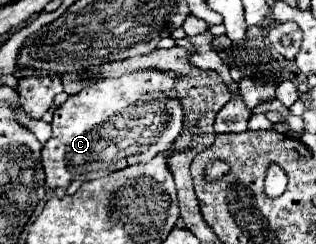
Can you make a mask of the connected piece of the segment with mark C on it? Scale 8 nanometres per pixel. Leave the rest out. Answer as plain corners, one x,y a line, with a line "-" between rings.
135,70
119,78
87,84
53,112
53,136
43,144
41,164
49,188
67,188
71,180
87,182
131,164
149,162
183,132
183,108
173,98
177,76
165,70

